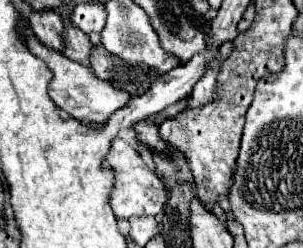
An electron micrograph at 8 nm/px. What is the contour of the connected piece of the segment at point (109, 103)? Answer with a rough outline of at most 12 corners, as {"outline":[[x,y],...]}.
{"outline":[[18,30],[52,72],[52,102],[82,124],[106,122],[130,92]]}

